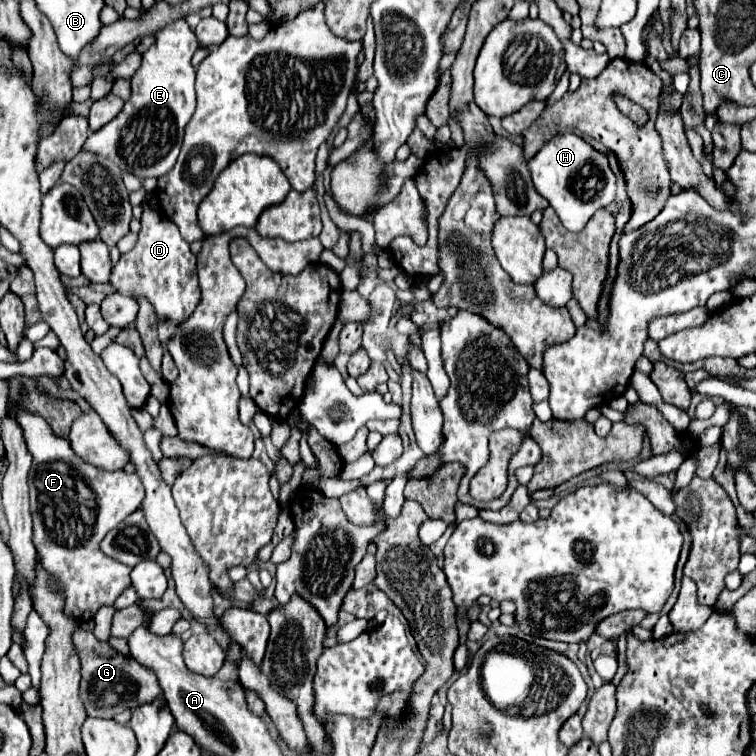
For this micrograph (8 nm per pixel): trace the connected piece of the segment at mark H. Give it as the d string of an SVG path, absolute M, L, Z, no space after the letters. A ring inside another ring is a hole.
M561 134L551 138L529 160L529 172L533 178L535 190L549 200L561 224L571 232L579 232L599 208L605 208L615 200L617 184L615 184L613 172L609 170L607 156L591 148L583 138L575 134Z

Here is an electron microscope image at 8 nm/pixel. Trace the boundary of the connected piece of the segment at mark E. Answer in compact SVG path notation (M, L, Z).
M183 18L165 26L163 30L159 30L155 36L155 44L143 54L141 68L137 70L137 74L131 80L133 94L125 102L125 108L113 122L109 122L101 130L89 134L83 148L93 150L95 154L113 160L123 172L131 172L139 178L161 178L163 174L167 174L175 166L175 160L179 156L179 148L183 142L183 130L195 110L195 86L193 86L195 84L195 68L191 66L191 56L197 52L197 48L199 48L197 38Z

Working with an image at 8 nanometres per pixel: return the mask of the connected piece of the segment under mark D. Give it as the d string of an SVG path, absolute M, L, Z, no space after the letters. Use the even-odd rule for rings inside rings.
M145 204L141 206L143 216L137 246L121 254L119 262L113 268L111 284L125 296L145 296L161 320L171 320L179 326L193 314L201 300L201 290L197 284L197 258L189 250L189 244L181 238L177 226L169 222L169 218L157 210L147 208Z

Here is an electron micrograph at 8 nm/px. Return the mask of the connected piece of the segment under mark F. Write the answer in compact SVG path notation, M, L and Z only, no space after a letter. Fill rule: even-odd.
M13 400L11 410L15 410L33 456L29 472L33 544L41 554L43 568L65 590L65 614L81 622L91 620L101 606L113 604L131 584L131 568L107 558L99 542L141 506L143 486L137 474L125 474L123 470L105 472L79 460L65 438L57 436L41 416L23 410L17 400Z

